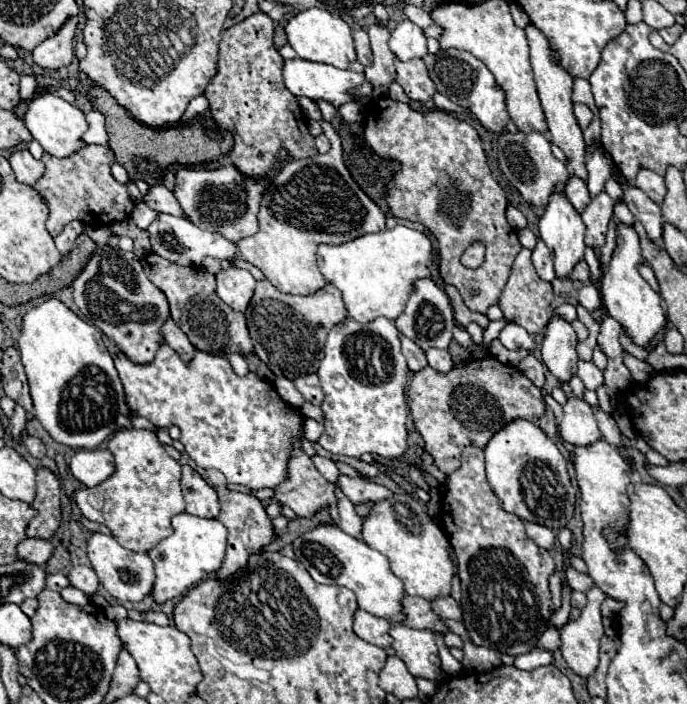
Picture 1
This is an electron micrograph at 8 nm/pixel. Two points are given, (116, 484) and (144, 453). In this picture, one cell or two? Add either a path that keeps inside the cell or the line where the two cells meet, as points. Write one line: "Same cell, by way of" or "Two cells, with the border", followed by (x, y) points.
Same cell, by way of (125, 472)

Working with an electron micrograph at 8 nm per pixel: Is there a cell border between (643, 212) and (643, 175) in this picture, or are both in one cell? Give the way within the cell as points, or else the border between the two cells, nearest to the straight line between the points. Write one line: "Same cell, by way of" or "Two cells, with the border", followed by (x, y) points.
Two cells, with the border (631, 184), (636, 185), (636, 188), (642, 190), (652, 202), (661, 205)

